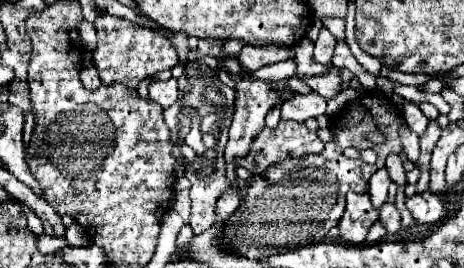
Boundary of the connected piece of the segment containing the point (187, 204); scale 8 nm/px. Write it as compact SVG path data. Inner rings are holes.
M189 190L177 192L173 208L181 214L181 218L183 218L185 222L189 222L189 214L191 214L191 198L189 198Z

